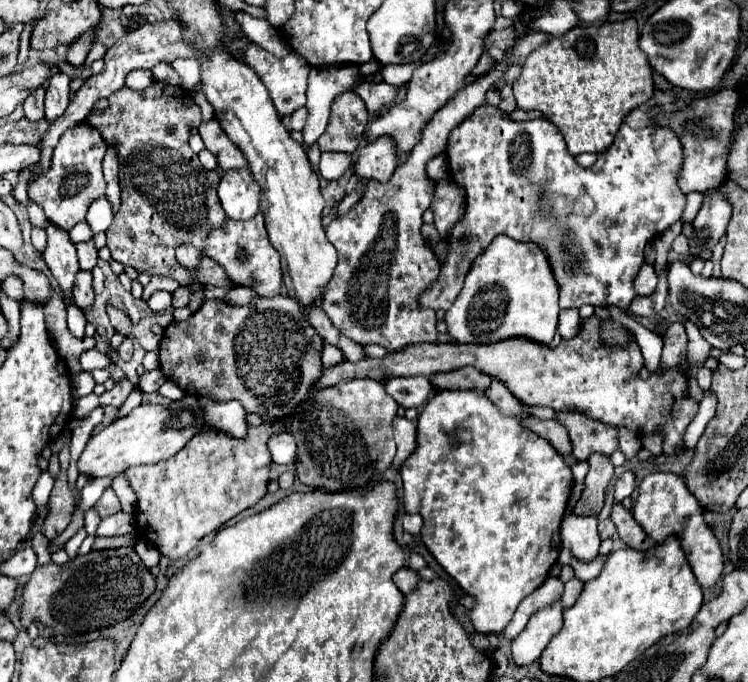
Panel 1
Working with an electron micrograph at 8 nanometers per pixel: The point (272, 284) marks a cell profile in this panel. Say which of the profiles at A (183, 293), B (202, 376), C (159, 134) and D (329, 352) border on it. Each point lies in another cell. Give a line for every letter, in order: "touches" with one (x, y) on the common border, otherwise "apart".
A: apart
B: touches (267, 297)
C: touches (210, 229)
D: apart

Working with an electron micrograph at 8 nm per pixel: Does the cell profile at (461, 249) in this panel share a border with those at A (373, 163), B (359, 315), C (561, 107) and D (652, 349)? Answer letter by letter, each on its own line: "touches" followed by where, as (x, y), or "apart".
A: apart
B: touches (427, 288)
C: touches (562, 136)
D: touches (617, 307)

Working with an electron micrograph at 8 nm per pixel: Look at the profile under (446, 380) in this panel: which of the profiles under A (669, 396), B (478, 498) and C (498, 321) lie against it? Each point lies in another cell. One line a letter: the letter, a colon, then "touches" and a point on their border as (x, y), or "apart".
A: touches (463, 367)
B: touches (467, 389)
C: apart

